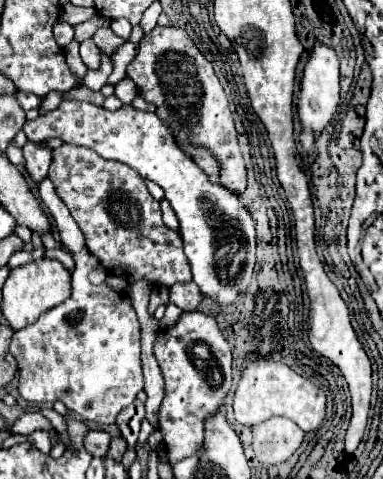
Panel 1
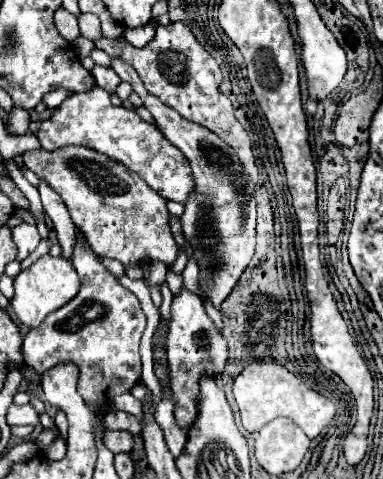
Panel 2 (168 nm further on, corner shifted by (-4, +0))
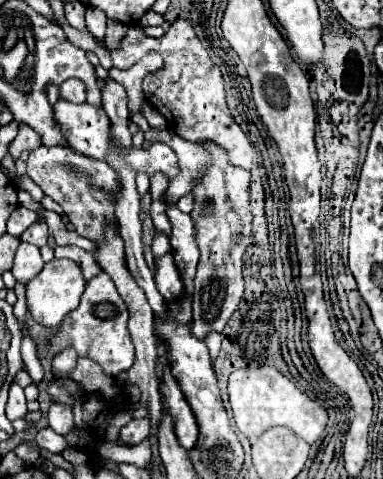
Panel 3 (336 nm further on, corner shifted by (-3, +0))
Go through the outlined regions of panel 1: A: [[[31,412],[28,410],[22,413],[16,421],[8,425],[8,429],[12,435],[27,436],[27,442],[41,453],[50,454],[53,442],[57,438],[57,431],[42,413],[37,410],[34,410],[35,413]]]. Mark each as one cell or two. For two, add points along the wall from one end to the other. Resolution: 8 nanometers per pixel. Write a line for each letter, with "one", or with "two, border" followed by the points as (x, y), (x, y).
A: two, border (26, 435), (34, 430), (42, 429), (49, 435), (52, 442)

